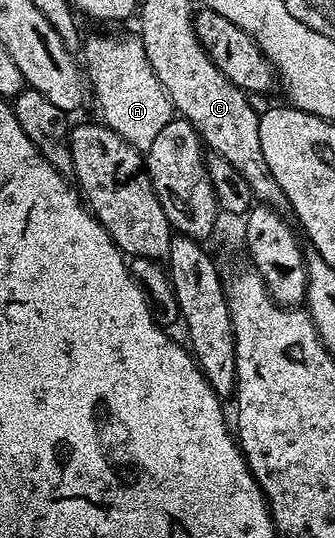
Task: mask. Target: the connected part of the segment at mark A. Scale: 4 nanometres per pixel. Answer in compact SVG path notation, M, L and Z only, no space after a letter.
M92 35L83 40L80 59L89 86L99 102L103 124L130 146L145 153L160 130L175 117L174 105L158 77L152 71L147 52L139 36L108 37Z

